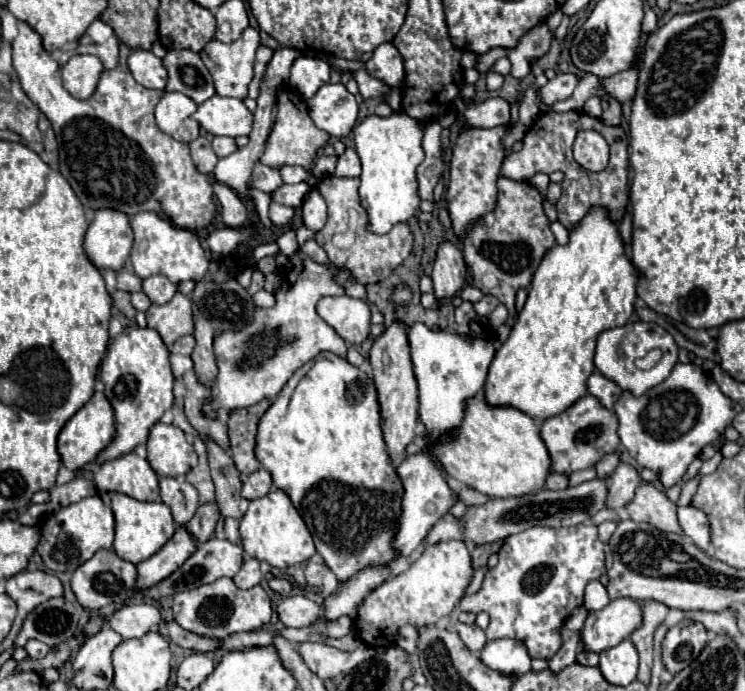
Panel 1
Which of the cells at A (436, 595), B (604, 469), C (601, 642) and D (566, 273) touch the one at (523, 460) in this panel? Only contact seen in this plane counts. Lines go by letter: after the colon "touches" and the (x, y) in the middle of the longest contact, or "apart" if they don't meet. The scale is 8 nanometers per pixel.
A: apart
B: apart
C: apart
D: touches (511, 407)

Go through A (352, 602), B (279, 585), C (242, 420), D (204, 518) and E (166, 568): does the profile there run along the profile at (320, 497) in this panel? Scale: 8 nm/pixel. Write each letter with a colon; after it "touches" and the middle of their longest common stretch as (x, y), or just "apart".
A: touches (364, 568)
B: apart
C: touches (265, 410)
D: apart
E: apart

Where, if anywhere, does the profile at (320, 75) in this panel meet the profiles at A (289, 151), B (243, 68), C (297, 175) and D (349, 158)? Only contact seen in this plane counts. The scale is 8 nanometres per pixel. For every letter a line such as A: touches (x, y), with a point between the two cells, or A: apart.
A: touches (299, 93)
B: apart
C: apart
D: apart

